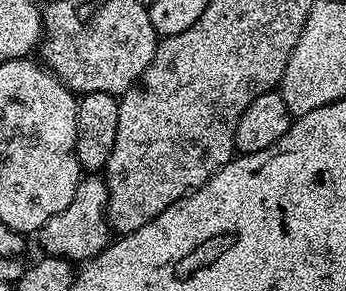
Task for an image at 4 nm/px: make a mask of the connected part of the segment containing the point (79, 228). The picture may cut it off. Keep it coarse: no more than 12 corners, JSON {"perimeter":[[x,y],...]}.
{"perimeter":[[83,176],[38,230],[41,252],[71,263],[112,240],[105,180]]}

